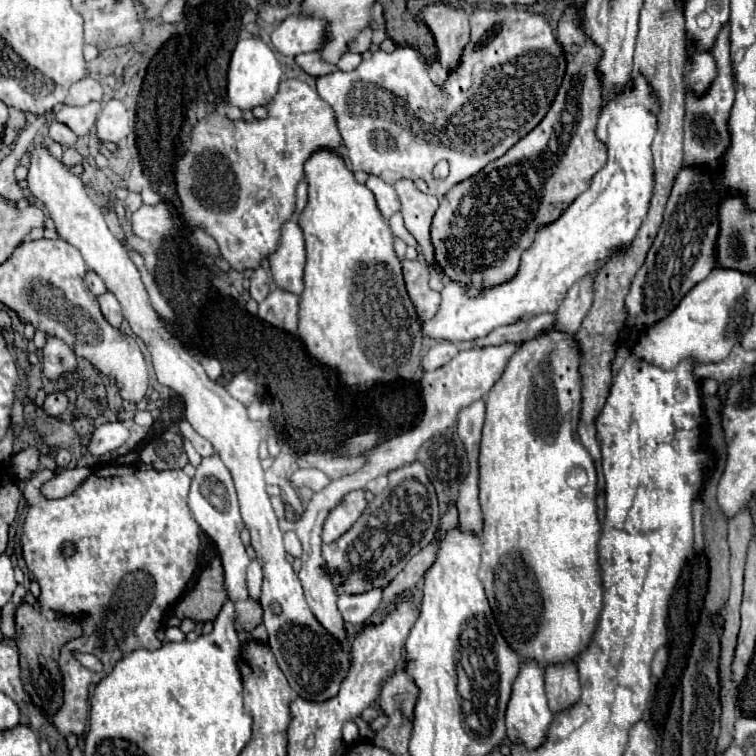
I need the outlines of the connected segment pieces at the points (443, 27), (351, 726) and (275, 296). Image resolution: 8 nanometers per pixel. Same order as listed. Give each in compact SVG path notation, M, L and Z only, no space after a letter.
M447 4L423 8L421 20L427 24L439 50L441 66L451 72L461 64L465 46L469 44L469 18L463 10Z
M347 722L343 726L343 740L345 740L347 746L349 744L355 744L359 740L359 732L357 732L357 724L355 722Z
M277 288L259 304L259 310L265 322L293 334L297 330L297 306L299 298L295 294Z

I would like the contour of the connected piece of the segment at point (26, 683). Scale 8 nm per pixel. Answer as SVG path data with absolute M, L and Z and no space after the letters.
M21 604L17 608L15 626L15 642L21 654L23 688L45 716L53 716L63 706L63 676L59 670L59 652L65 642L81 636L81 626L71 620L47 620L31 604Z

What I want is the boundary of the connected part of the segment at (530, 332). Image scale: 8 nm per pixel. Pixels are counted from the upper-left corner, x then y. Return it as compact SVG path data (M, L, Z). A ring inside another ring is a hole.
M541 314L537 318L531 318L531 320L519 320L515 324L495 328L487 336L477 338L475 344L477 346L501 346L501 344L507 344L507 342L517 344L517 342L523 342L523 340L539 336L551 324L553 324L553 316L551 314Z

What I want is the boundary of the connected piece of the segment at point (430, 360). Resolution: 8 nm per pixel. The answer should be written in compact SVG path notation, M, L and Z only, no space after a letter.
M439 340L435 342L427 354L423 356L423 368L425 370L435 370L435 368L441 368L445 366L455 354L457 354L457 346L453 342L447 342L447 340Z

